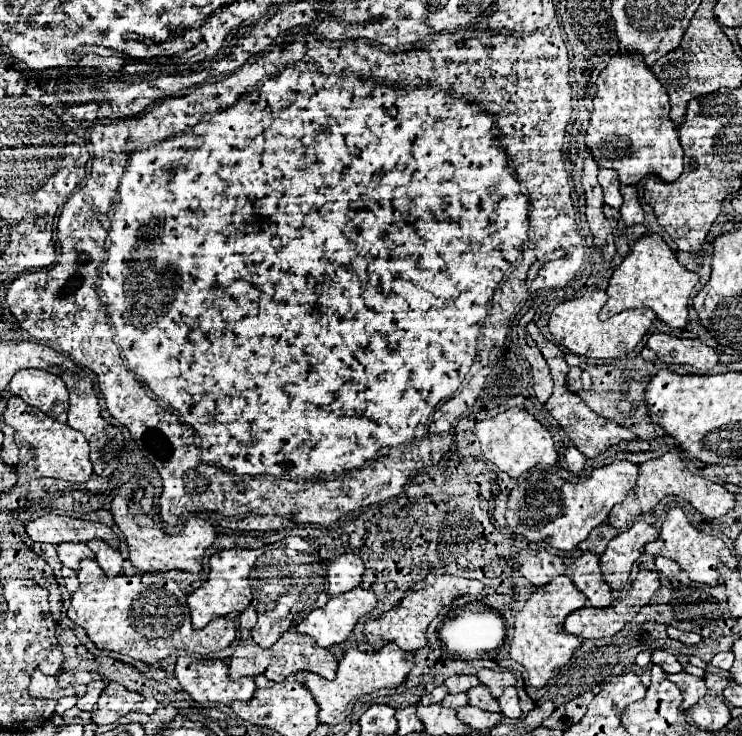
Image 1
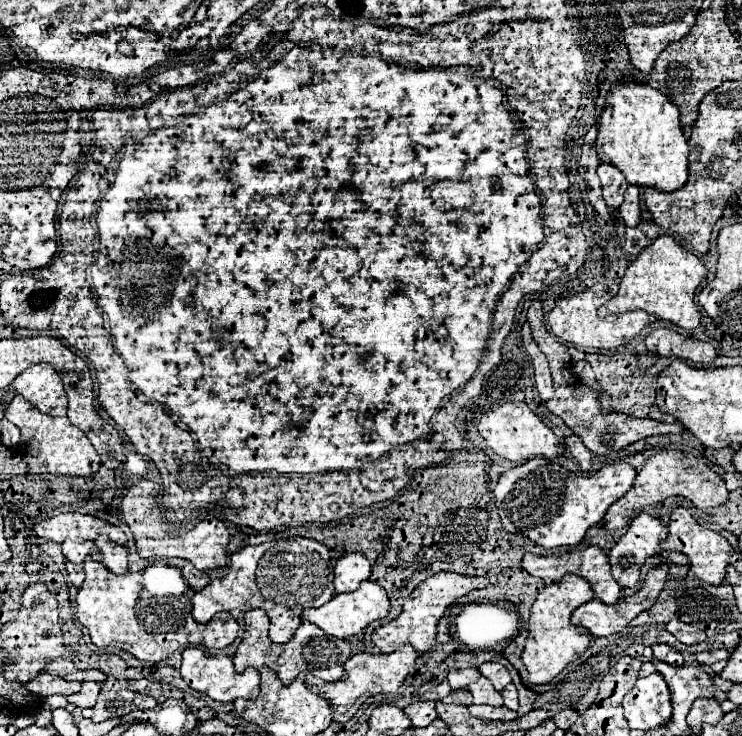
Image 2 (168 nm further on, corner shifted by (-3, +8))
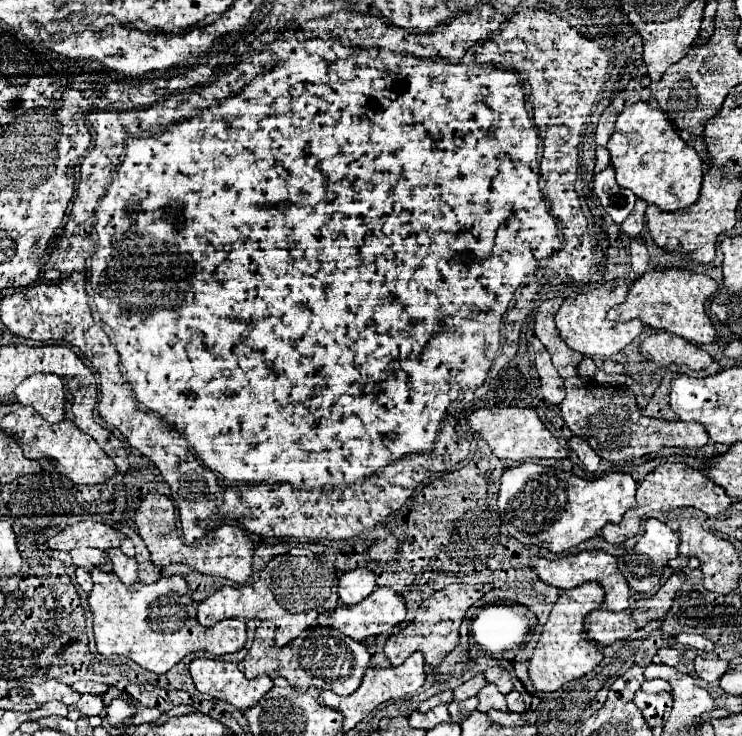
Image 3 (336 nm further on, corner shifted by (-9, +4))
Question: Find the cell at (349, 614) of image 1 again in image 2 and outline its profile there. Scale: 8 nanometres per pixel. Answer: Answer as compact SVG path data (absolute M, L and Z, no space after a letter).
M364 580L360 584L358 590L354 592L346 592L346 594L336 594L330 602L326 602L320 608L308 608L304 610L302 618L316 624L318 628L322 628L326 634L332 634L336 638L350 638L354 634L360 634L370 622L388 616L390 610L390 602L386 596L386 590L382 586L378 586L376 582Z

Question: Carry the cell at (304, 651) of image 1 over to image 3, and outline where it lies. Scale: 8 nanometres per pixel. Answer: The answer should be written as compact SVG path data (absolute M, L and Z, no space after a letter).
M314 626L306 630L302 636L298 636L294 642L286 644L284 648L274 644L272 634L256 634L250 652L238 664L238 668L244 672L246 678L256 678L260 674L266 674L270 678L282 676L298 692L306 692L310 686L314 686L322 690L332 690L338 696L350 696L354 690L358 690L368 664L370 652L364 644L336 630Z

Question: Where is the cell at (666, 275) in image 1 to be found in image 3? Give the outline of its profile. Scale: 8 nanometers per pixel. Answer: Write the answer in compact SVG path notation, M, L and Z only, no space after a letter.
M650 270L630 286L626 302L612 308L608 318L614 322L630 322L638 318L650 328L668 330L692 344L712 344L716 342L716 330L706 312L706 302L716 292L718 284L710 276L692 274L688 270Z

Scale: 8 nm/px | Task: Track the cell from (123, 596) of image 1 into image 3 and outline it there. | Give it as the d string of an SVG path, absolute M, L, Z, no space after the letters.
M98 568L92 570L92 582L94 588L88 602L94 614L94 636L100 654L120 654L154 674L164 674L192 652L204 650L214 656L222 656L238 652L246 644L247 626L240 619L224 619L212 628L198 624L198 604L190 602L190 594L182 576L180 592L174 592L168 580L158 580L156 584L124 586L116 574L106 574Z

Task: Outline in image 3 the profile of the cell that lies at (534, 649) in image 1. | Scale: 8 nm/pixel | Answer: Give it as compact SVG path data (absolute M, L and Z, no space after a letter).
M586 582L582 586L576 586L574 590L566 590L558 602L554 604L554 610L550 612L550 618L544 626L544 632L540 634L540 640L536 644L536 650L530 660L530 680L534 684L534 690L542 692L554 692L560 690L566 682L586 676L602 662L600 646L592 640L586 640L584 632L584 618L600 608L604 602L604 590L596 582Z

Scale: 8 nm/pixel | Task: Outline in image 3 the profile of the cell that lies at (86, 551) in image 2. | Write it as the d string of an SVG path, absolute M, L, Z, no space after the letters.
M76 548L69 553L76 567L81 567L88 571L110 561L105 551L96 548Z

